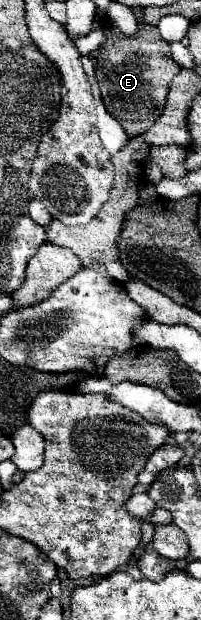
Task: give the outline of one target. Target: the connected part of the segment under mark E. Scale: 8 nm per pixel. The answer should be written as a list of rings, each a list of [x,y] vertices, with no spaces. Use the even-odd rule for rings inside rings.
[[[110,22],[104,24],[106,42],[90,52],[90,60],[96,68],[98,84],[102,90],[102,100],[106,110],[122,124],[130,138],[144,134],[164,110],[166,94],[172,78],[180,72],[180,66],[170,56],[168,42],[160,36],[156,26],[138,22],[138,34],[128,38],[118,32]]]

